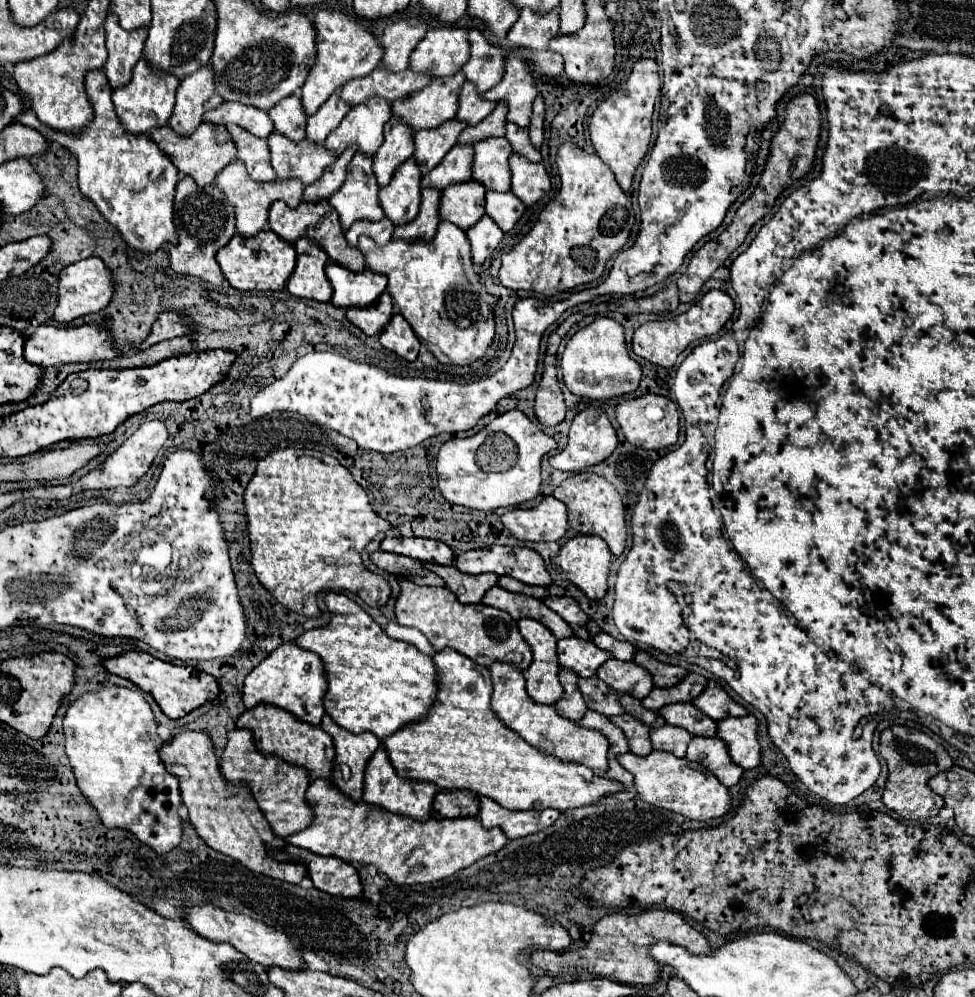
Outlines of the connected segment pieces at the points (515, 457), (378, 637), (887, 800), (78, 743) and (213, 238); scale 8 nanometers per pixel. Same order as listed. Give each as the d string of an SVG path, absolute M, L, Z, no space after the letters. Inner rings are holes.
M506 411L466 439L450 439L436 457L438 487L446 501L480 511L512 507L530 501L540 491L542 455L556 449L556 441L542 433L522 411Z
M328 593L326 605L332 613L332 619L322 629L312 629L296 639L296 645L316 651L320 659L324 661L326 675L328 675L328 689L324 695L324 709L336 721L340 727L348 729L350 733L362 733L370 731L378 739L386 739L394 735L394 731L402 729L404 725L418 723L426 719L430 707L436 701L438 695L438 671L430 655L420 653L414 645L402 643L396 639L386 637L384 629L364 611L360 605L356 605L352 599L348 599L342 593Z
M892 725L882 731L878 751L886 759L886 765L890 771L886 789L882 795L884 805L896 811L900 817L910 819L910 821L924 821L924 819L936 817L938 811L944 807L944 799L928 787L928 779L952 767L952 759L946 753L946 749L918 729L910 729L904 725Z
M102 687L98 691L86 691L78 697L64 715L66 755L70 759L76 783L84 797L98 809L106 827L120 827L132 831L142 843L150 845L158 855L172 851L182 837L182 819L178 815L180 789L178 779L170 775L158 757L162 739L156 733L156 721L148 701L138 689L126 687Z
M184 177L176 187L174 197L174 223L178 233L178 245L170 247L170 267L178 275L192 275L198 279L224 279L220 265L216 263L218 249L226 247L236 235L234 209L224 199L216 183L198 189L194 179Z

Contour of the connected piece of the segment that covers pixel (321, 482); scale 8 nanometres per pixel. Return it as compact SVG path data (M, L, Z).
M276 449L268 453L250 479L246 493L246 517L250 531L252 567L260 583L288 609L306 617L320 617L318 595L324 591L346 589L352 593L366 593L372 599L372 587L380 585L380 577L362 565L360 553L378 535L392 529L392 525L374 513L366 491L354 481L352 473L334 457L310 449Z

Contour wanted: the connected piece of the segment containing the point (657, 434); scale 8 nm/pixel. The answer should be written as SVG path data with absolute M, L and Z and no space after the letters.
M646 393L642 397L620 401L616 407L616 421L622 427L626 439L642 449L664 449L674 445L678 439L678 423L680 423L678 405L662 395Z

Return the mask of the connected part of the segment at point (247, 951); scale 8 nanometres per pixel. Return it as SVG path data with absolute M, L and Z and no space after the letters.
M198 905L198 907L188 907L188 909L182 909L182 919L202 937L210 939L210 941L224 941L224 943L230 943L232 947L236 947L240 953L244 953L250 961L256 961L264 967L272 967L272 965L278 965L282 969L302 969L302 959L298 955L298 949L292 945L292 941L264 925L262 921L256 921L252 917L246 917L246 915L240 915L240 913L232 913L232 911L224 911L224 909L218 909L214 905Z

